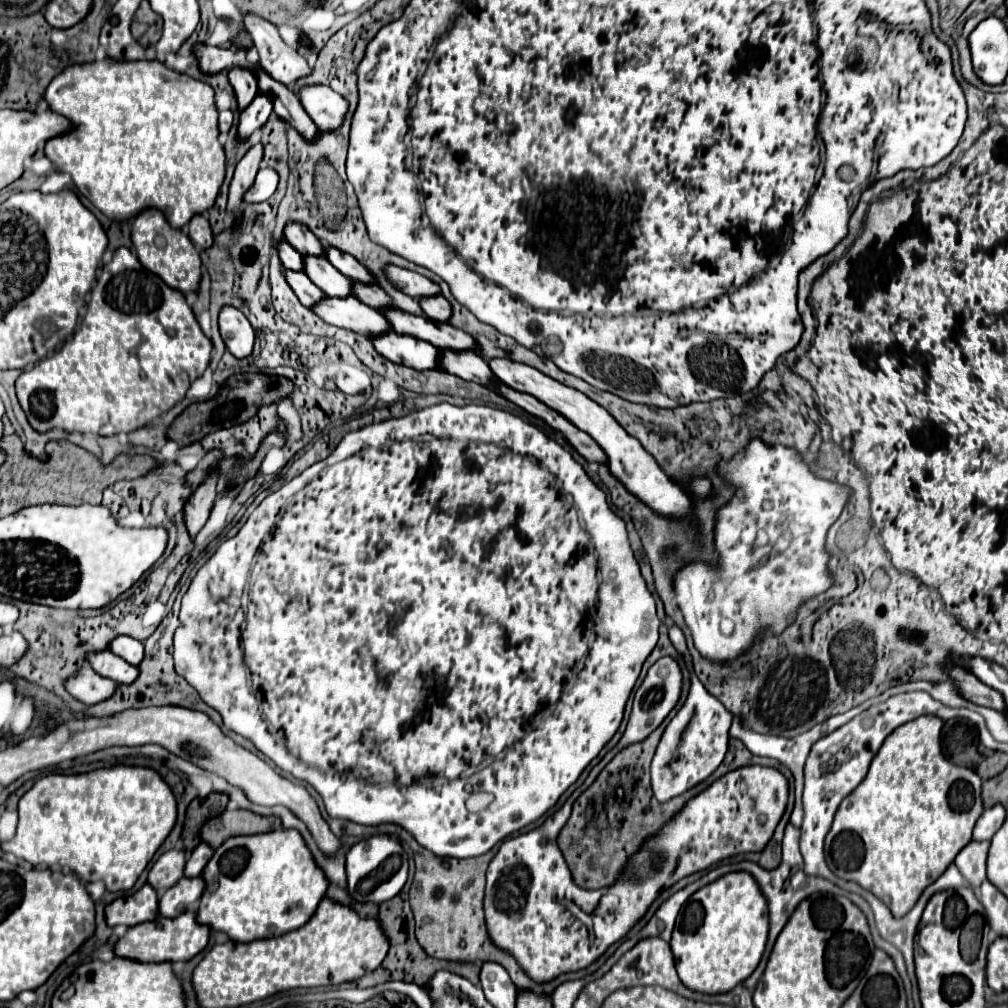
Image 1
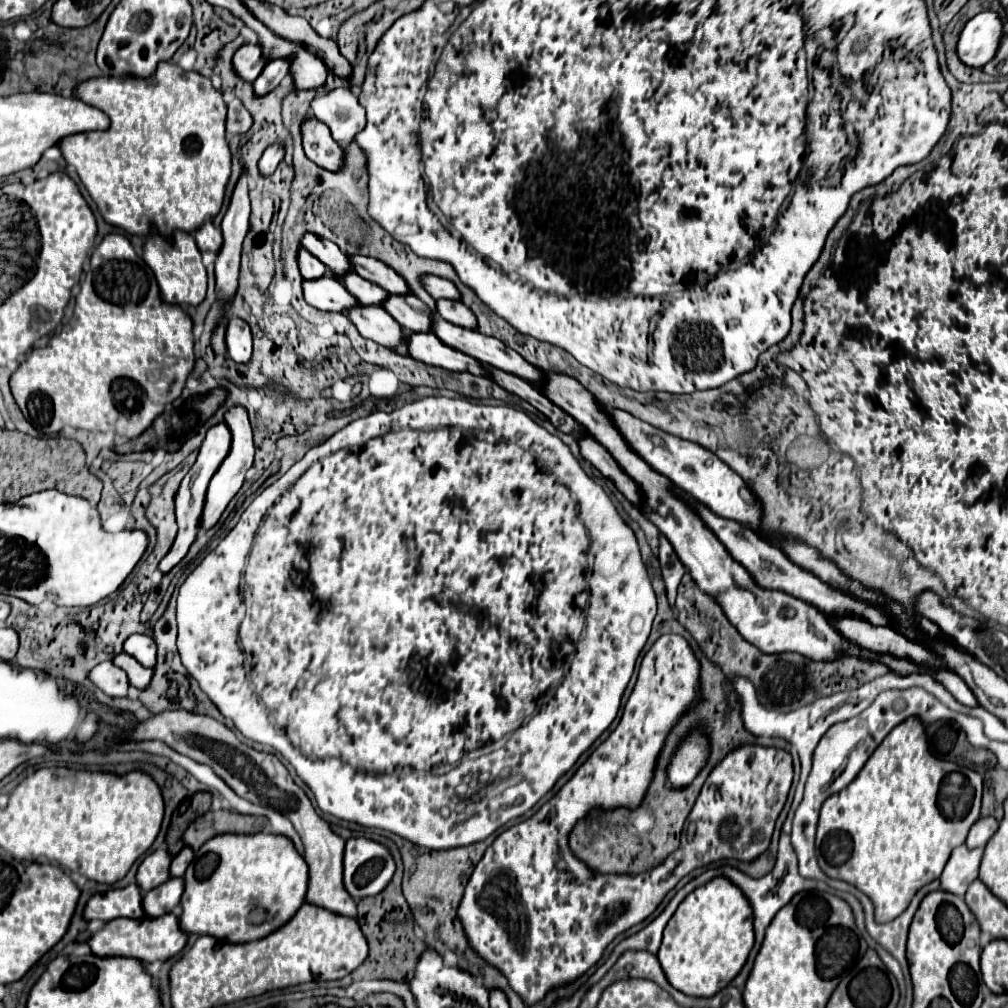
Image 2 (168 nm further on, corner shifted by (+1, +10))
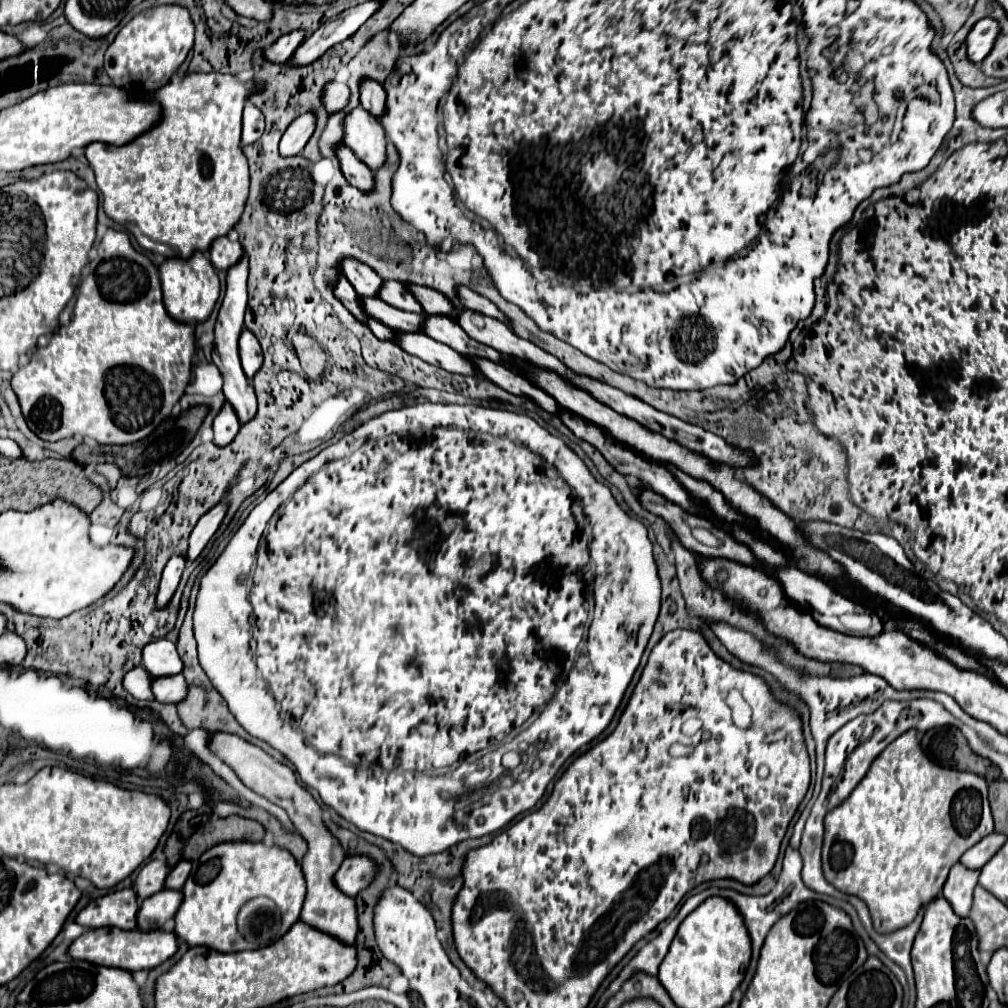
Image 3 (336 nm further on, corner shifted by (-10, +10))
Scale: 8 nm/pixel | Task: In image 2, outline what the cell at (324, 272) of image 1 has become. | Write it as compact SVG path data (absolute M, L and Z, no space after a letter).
M349 272L345 278L341 278L341 284L349 290L349 292L353 292L353 296L361 302L361 304L365 304L365 306L383 306L383 302L389 298L389 294L381 288L381 286L377 286L377 284L373 284L373 282L369 282L369 280L365 280L365 278L361 278L359 274L355 274L355 272Z

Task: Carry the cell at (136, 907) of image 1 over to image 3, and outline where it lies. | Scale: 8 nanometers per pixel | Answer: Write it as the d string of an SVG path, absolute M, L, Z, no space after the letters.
M128 888L92 900L76 916L76 922L88 928L116 926L122 930L134 930L138 926L136 916L138 916L138 896L132 888Z

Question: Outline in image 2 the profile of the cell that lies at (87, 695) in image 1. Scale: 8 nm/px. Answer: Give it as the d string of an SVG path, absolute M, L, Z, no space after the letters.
M101 662L89 672L89 680L111 698L123 698L129 690L127 674L113 662Z

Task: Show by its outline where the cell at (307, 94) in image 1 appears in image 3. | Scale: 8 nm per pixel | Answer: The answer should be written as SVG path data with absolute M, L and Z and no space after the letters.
M362 106L344 116L342 122L344 144L370 168L376 170L386 160L386 138L378 118L368 114Z

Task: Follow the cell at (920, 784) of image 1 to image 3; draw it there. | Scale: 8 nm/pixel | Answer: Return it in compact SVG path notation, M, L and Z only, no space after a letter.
M908 730L908 734L902 734L896 742L892 742L892 746L888 746L884 750L884 754L880 754L876 758L876 762L872 762L872 770L864 776L864 782L860 782L860 786L856 786L856 790L852 790L852 794L840 806L836 806L836 810L826 814L824 829L824 848L822 848L822 870L824 870L824 876L838 890L862 898L868 904L868 908L870 908L870 914L872 914L872 920L874 920L874 928L880 934L888 934L892 930L908 926L916 918L920 906L928 904L942 890L952 864L958 862L960 856L968 848L972 848L976 842L980 842L984 836L988 836L994 830L994 822L992 822L992 814L990 814L990 804L988 804L988 782L986 782L986 778L980 778L978 774L960 772L960 770L954 770L954 768L934 764L924 754L924 750L920 746L920 740L916 736L916 730Z

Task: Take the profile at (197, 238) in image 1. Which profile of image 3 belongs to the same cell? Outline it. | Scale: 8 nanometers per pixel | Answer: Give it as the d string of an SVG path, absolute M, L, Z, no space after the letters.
M226 236L216 238L208 250L210 260L214 264L214 268L224 268L228 270L232 264L236 264L240 260L240 256L244 254L240 242L232 242Z

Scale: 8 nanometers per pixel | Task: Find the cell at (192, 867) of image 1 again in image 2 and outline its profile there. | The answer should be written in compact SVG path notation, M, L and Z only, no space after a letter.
M185 846L171 862L171 878L181 878L181 874L185 874L191 860L193 860L193 850Z

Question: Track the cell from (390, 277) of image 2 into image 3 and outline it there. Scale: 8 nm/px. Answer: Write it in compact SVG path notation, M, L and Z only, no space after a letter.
M410 282L404 286L408 286L408 290L412 290L412 294L416 294L416 300L422 304L426 314L448 314L448 316L452 314L450 300L444 294L440 294L438 290L432 290L426 286L412 286Z

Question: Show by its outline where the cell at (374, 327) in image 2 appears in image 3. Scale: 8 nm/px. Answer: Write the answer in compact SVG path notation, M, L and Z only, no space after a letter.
M396 332L394 344L398 344L408 354L414 354L414 356L422 358L424 362L434 364L438 368L444 368L448 372L468 374L468 376L480 376L478 370L476 370L476 366L468 358L464 358L458 352L454 352L450 346L428 338L422 332L418 332L418 334L400 334L400 332Z

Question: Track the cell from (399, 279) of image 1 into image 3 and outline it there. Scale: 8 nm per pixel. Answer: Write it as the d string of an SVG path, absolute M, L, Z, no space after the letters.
M456 286L456 294L458 294L460 302L464 304L464 308L470 308L470 310L474 310L474 312L480 312L480 314L486 314L486 316L490 316L490 318L496 318L496 320L506 322L504 314L502 314L488 298L476 294L476 292L470 290L468 286Z

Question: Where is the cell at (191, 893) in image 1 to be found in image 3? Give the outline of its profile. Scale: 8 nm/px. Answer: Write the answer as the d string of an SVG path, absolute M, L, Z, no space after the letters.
M160 890L146 898L138 912L138 928L140 930L156 930L162 928L170 918L174 918L180 908L180 890Z

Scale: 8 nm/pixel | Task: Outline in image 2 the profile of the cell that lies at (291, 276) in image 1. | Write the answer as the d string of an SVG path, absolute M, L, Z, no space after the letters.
M319 278L317 282L303 282L303 294L305 300L319 308L319 310L333 310L333 312L347 312L355 306L359 306L359 300L347 292L347 288L337 282L335 278Z

